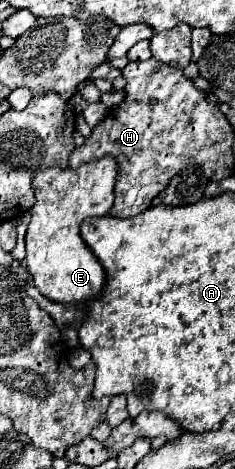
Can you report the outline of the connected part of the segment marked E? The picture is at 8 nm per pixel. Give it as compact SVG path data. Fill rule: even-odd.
M103 157L85 163L79 171L71 169L43 169L35 177L35 205L31 207L31 223L27 227L27 269L33 277L33 285L43 297L61 303L89 303L103 295L107 275L99 259L89 251L81 239L79 227L87 217L107 215L113 207L113 187L117 177L115 159Z

